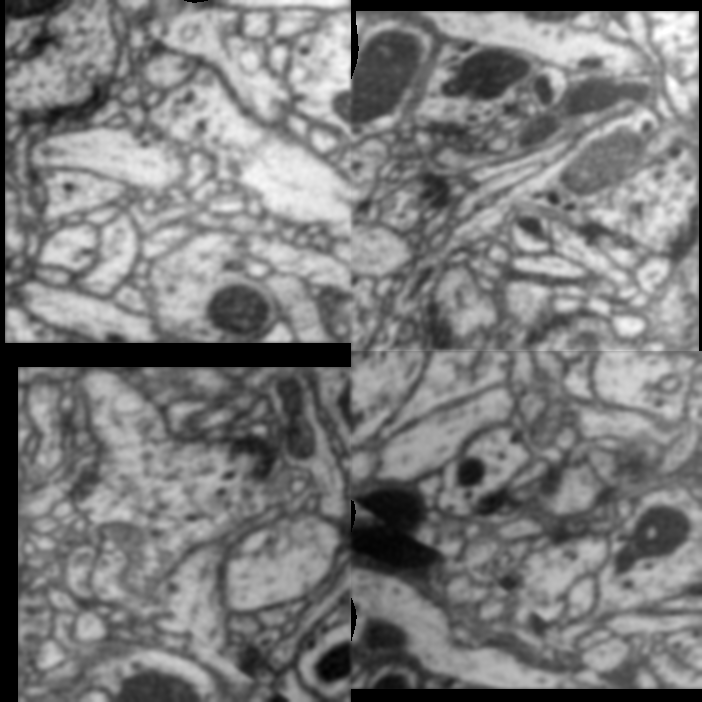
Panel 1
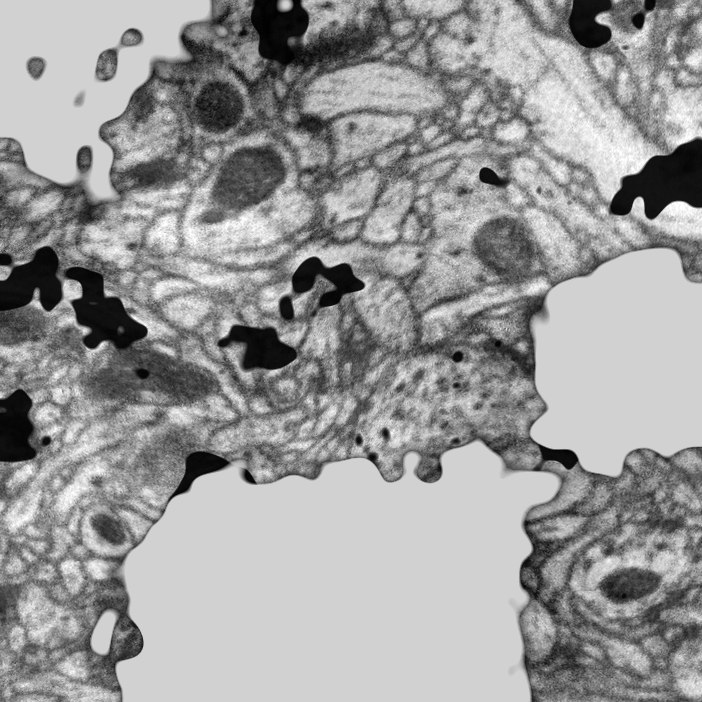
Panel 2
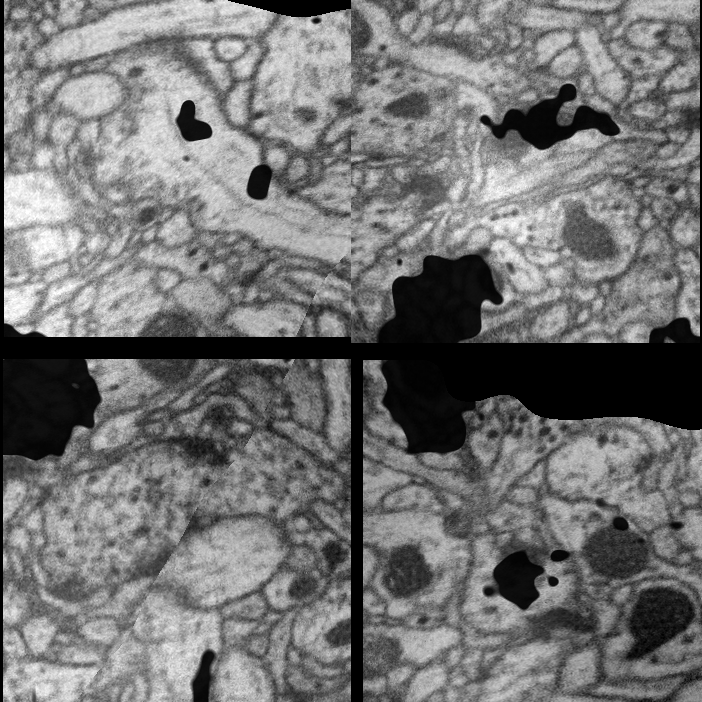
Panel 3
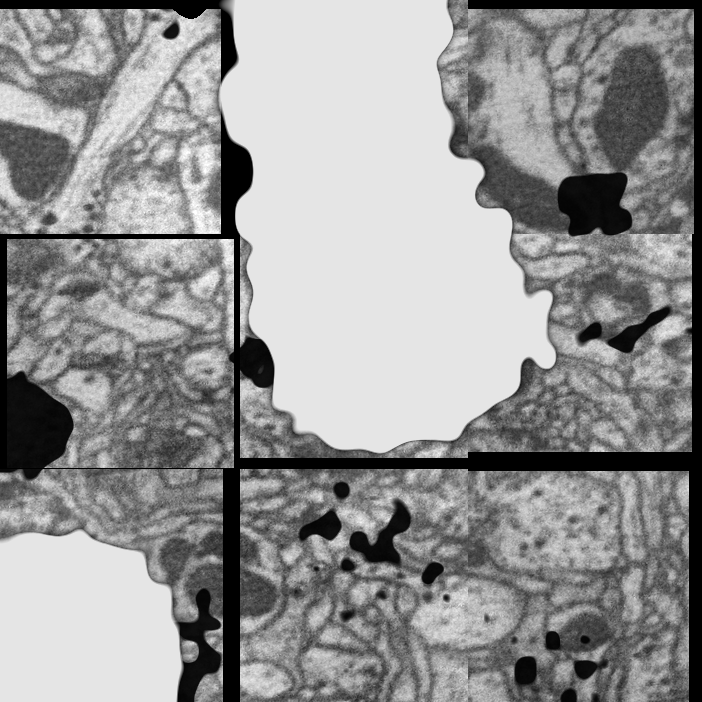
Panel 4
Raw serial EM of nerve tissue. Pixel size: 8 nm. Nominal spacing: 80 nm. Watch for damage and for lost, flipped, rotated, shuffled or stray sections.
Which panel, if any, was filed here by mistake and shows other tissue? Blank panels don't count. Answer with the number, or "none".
none

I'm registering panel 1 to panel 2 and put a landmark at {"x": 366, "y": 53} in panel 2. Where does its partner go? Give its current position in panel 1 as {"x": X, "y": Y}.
{"x": 87, "y": 120}

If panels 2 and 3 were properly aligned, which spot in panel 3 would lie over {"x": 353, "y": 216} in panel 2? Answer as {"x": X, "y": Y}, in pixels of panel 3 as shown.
{"x": 20, "y": 323}

